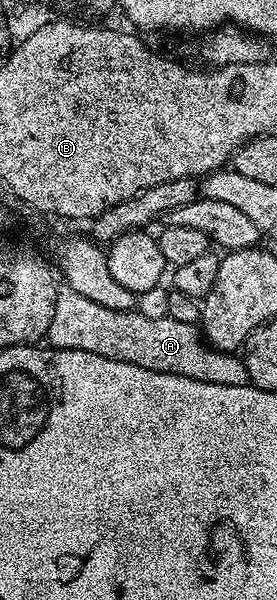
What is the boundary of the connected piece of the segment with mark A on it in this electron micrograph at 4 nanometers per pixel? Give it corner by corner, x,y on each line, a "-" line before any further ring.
64,285
56,292
54,301
54,318
50,321
50,329
46,336
53,347
62,349
82,349
86,353
98,353
102,357
110,357
114,361
126,361
130,365
138,365
142,369
154,369
158,373
174,373
182,377
194,377
194,381
210,381
214,385
249,385
248,370
243,358
230,351
219,351
204,338
199,326
186,321
173,319
151,319
142,317
137,311
115,311
106,309
106,305
98,305
98,301
90,301
90,297
82,297
82,293
74,293

